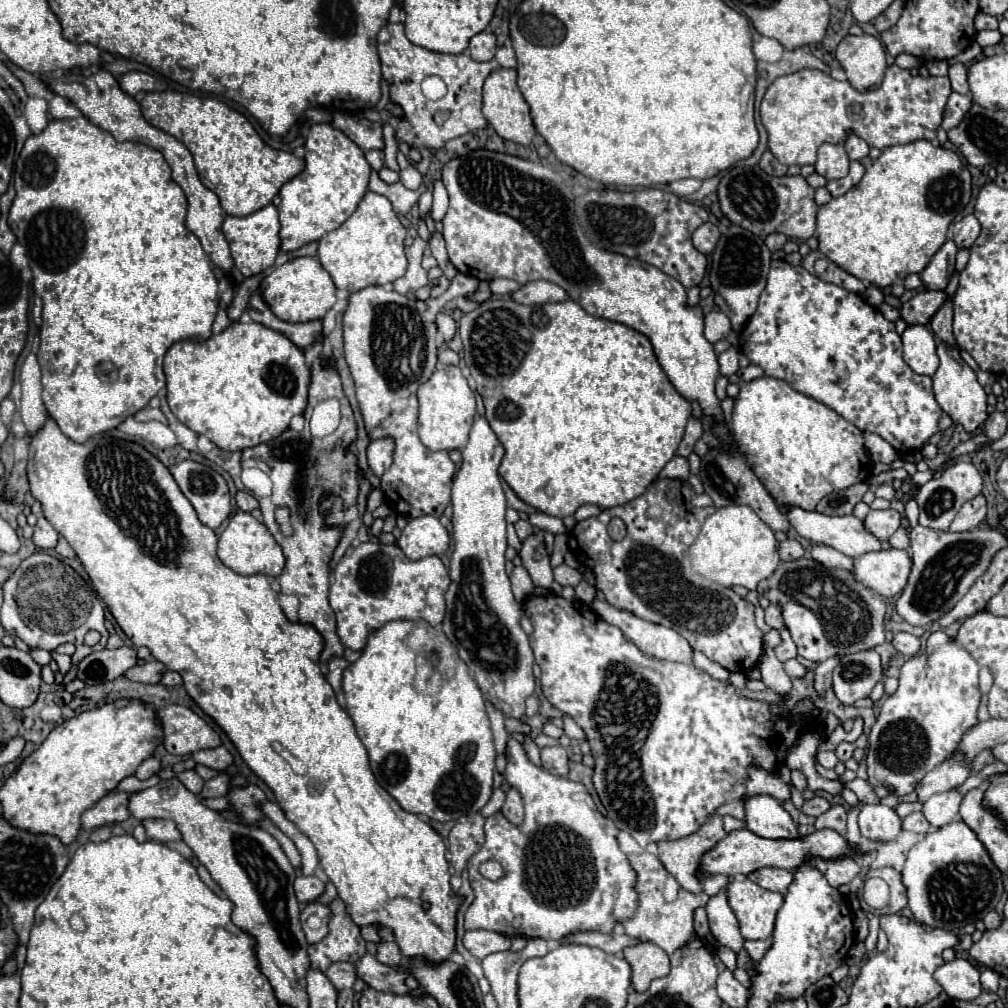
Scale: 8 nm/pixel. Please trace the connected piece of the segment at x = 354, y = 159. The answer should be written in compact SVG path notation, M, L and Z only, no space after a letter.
M312 124L306 136L306 168L280 190L280 240L282 250L292 252L308 242L320 240L330 230L346 222L368 188L370 166L364 152L342 132L330 124Z

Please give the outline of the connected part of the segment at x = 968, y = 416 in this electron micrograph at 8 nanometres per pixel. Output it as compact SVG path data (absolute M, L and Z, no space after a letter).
M946 342L938 344L938 358L940 358L940 366L936 370L936 374L932 376L934 382L934 394L936 394L936 402L940 404L940 408L960 426L964 426L964 430L968 434L976 432L988 418L988 404L986 404L986 392L984 387L978 384L974 370L960 358L958 350L948 346Z

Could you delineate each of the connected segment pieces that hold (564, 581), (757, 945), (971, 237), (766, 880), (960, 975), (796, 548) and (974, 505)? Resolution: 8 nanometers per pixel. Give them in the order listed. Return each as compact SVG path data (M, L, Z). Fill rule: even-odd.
M562 564L562 566L554 568L554 580L562 586L576 586L582 580L582 574L578 570L570 568L568 564Z
M768 938L768 940L758 940L758 942L746 940L746 942L744 942L744 950L746 950L746 954L748 954L754 962L758 962L758 960L766 954L766 950L770 948L770 944L772 944L770 938Z
M968 214L966 218L962 218L960 222L956 222L954 224L954 228L952 228L952 240L956 242L956 246L962 250L962 248L970 248L974 242L976 242L976 238L980 236L980 222L972 216L972 214Z
M760 868L760 870L752 872L748 878L752 882L756 882L758 886L762 886L764 890L784 894L788 884L790 884L790 880L792 880L792 872L782 870L782 868Z
M956 958L952 962L942 964L934 972L934 978L944 988L944 992L954 1000L972 1002L982 994L980 971L974 968L968 960Z
M784 540L780 542L780 560L798 560L804 556L804 548L798 540Z
M978 494L976 498L968 500L960 512L956 514L954 522L950 524L950 532L964 532L964 530L972 530L976 528L980 522L986 520L986 498L984 494Z

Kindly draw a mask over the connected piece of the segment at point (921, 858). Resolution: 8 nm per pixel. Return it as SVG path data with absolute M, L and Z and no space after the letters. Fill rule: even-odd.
M964 820L950 822L912 846L902 868L902 882L908 890L908 908L914 918L920 924L948 932L982 920L1004 894L1004 874Z

